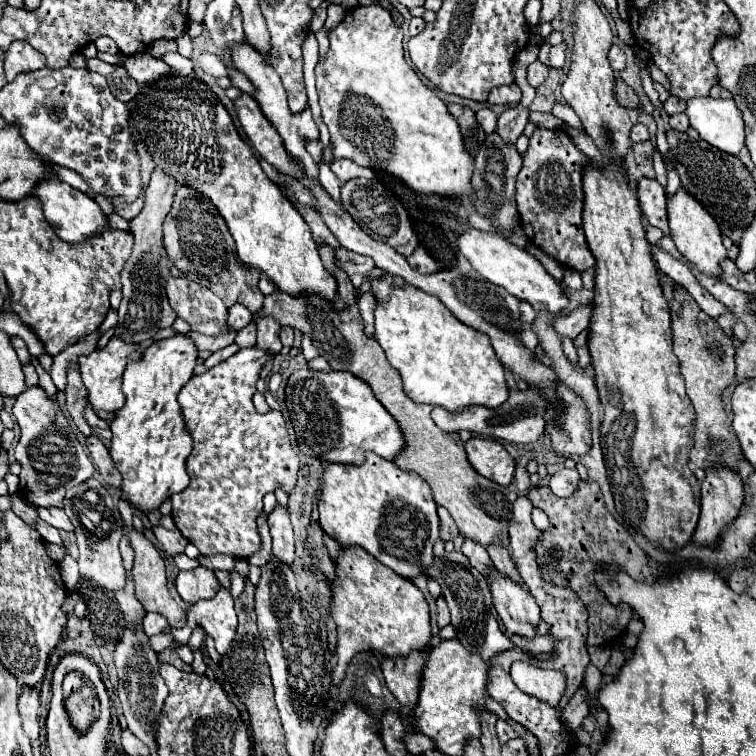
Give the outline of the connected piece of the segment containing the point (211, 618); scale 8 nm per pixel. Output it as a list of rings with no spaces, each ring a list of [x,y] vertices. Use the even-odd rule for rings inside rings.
[[[220,587],[220,591],[212,599],[196,603],[188,611],[188,619],[196,619],[196,623],[202,625],[204,631],[216,641],[216,651],[220,655],[226,655],[226,651],[232,647],[238,627],[234,599],[228,589]]]

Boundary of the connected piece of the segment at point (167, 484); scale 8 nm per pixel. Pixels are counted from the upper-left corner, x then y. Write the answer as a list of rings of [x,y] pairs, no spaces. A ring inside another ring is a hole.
[[[174,335],[164,341],[152,343],[144,353],[142,359],[124,371],[122,379],[122,393],[126,397],[124,407],[118,411],[116,419],[110,421],[112,431],[112,447],[110,455],[122,475],[122,491],[126,499],[132,501],[138,509],[158,509],[162,501],[166,501],[172,493],[178,493],[188,487],[188,473],[186,473],[186,459],[192,453],[192,437],[188,433],[186,421],[182,417],[182,409],[176,401],[180,389],[190,381],[192,371],[196,367],[198,349],[188,335]]]

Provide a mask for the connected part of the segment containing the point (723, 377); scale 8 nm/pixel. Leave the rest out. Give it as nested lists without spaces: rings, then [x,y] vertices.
[[[676,287],[676,301],[670,305],[672,313],[672,333],[674,333],[674,353],[680,361],[680,373],[686,381],[686,393],[696,409],[694,423],[694,447],[690,451],[690,461],[700,469],[728,467],[734,473],[740,473],[744,461],[738,439],[730,429],[730,413],[726,411],[724,391],[732,385],[734,379],[734,345],[720,331],[718,323],[708,317],[698,303],[686,293],[686,289]]]

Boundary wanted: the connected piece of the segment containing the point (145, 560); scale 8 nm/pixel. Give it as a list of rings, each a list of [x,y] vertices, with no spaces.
[[[128,529],[128,541],[130,547],[134,549],[134,565],[132,565],[132,577],[134,577],[134,591],[136,591],[136,599],[144,605],[146,611],[154,611],[164,615],[172,627],[184,627],[186,625],[186,613],[184,609],[174,601],[174,597],[168,591],[168,581],[166,581],[166,573],[164,573],[164,561],[158,553],[158,549],[136,529]]]

